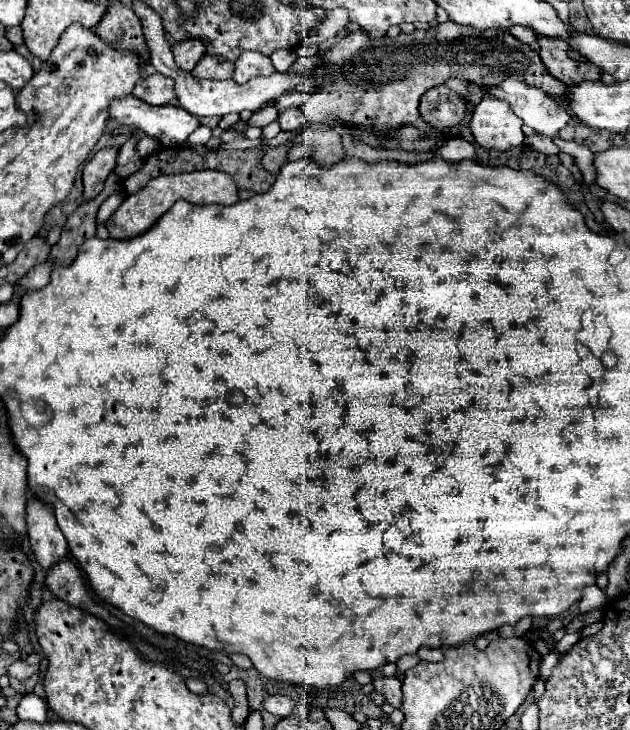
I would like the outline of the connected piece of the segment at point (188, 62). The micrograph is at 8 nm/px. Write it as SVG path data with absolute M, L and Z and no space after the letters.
M184 40L184 42L174 44L172 52L174 52L176 66L186 72L192 72L196 62L204 56L204 48L206 48L204 40L200 40L200 42L198 40Z

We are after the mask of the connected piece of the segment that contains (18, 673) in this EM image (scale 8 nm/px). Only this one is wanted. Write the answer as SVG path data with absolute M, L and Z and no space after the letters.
M30 654L26 660L16 660L13 662L8 673L16 680L28 680L32 674L36 674L40 668L40 656Z

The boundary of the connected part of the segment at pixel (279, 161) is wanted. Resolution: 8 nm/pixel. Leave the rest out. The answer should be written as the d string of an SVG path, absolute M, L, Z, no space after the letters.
M284 146L282 150L268 150L268 152L262 156L264 170L276 174L276 172L280 170L280 166L284 164L284 160L286 160L286 148L288 148L288 146Z

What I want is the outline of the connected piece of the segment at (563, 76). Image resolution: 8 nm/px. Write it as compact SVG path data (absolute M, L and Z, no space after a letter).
M538 36L540 44L540 58L550 70L554 78L564 84L576 84L584 80L600 80L600 68L592 66L590 62L582 62L562 40L556 38L542 38Z

